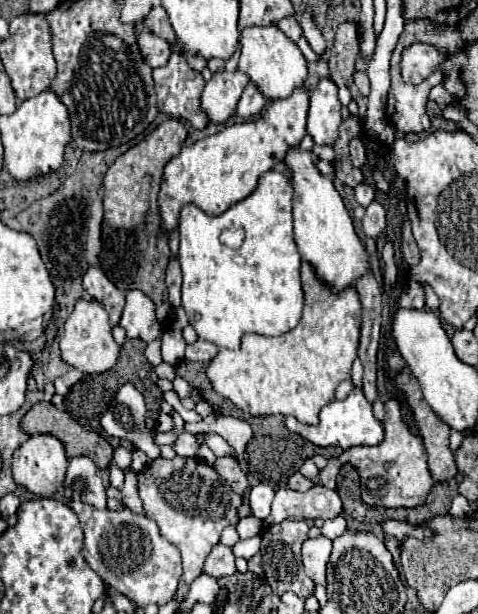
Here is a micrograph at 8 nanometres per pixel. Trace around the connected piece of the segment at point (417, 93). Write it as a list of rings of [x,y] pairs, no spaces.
[[[396,46],[390,62],[390,76],[392,86],[388,94],[388,106],[386,106],[386,118],[388,124],[396,130],[408,134],[408,132],[424,132],[430,128],[430,118],[426,114],[426,102],[432,86],[440,84],[444,80],[442,72],[432,72],[424,82],[420,84],[406,84],[400,76],[400,58],[404,46]]]

